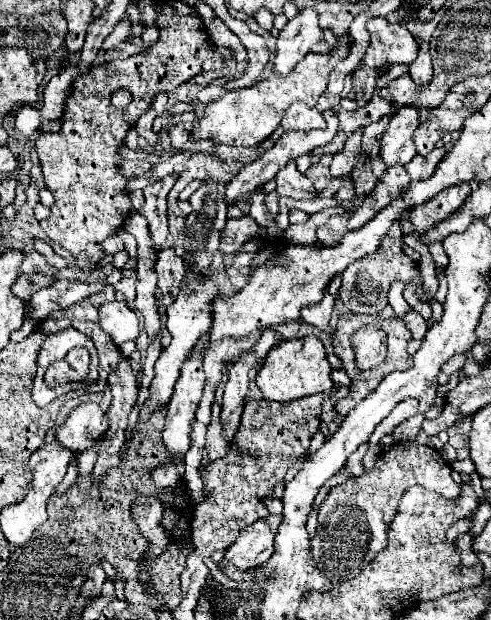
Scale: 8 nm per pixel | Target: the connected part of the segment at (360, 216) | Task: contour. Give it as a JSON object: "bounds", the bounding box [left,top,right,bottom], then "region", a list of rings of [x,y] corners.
{"bounds":[348,164,410,230],"region":[[[394,164],[394,166],[386,168],[386,172],[378,178],[376,188],[366,196],[362,206],[348,220],[348,230],[354,230],[354,228],[360,228],[362,224],[366,224],[372,216],[376,216],[376,212],[380,212],[392,200],[396,200],[400,196],[402,188],[406,188],[408,184],[410,184],[410,176],[406,174],[404,166]]]}

